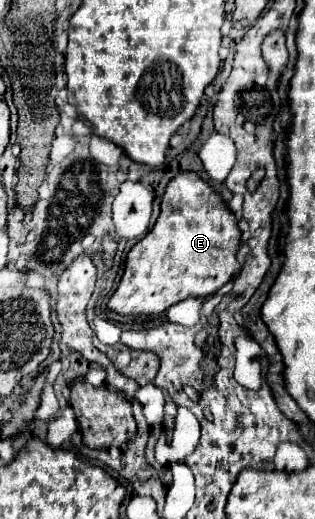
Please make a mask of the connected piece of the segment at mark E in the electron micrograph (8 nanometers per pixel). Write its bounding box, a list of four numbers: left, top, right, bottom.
[108,171,240,315]

